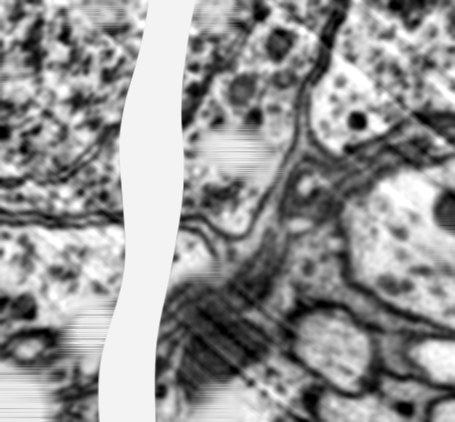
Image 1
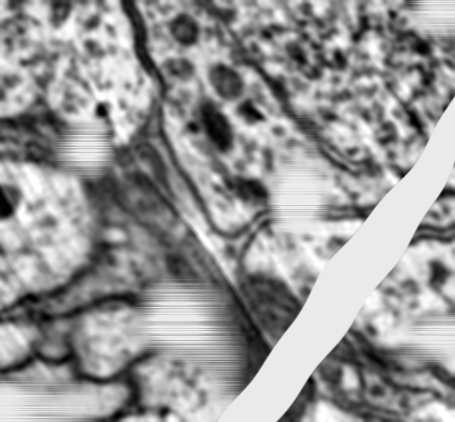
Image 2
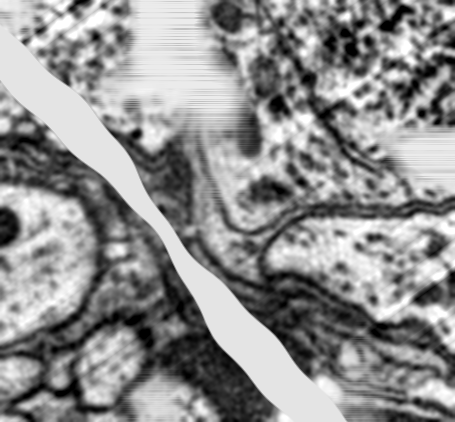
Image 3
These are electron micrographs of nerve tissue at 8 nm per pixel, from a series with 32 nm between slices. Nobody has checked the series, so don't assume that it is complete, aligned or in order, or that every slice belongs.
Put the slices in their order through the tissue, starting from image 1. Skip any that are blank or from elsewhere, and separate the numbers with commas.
1, 2, 3

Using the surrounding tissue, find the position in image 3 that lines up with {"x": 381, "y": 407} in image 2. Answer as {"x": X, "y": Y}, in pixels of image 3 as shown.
{"x": 381, "y": 383}

